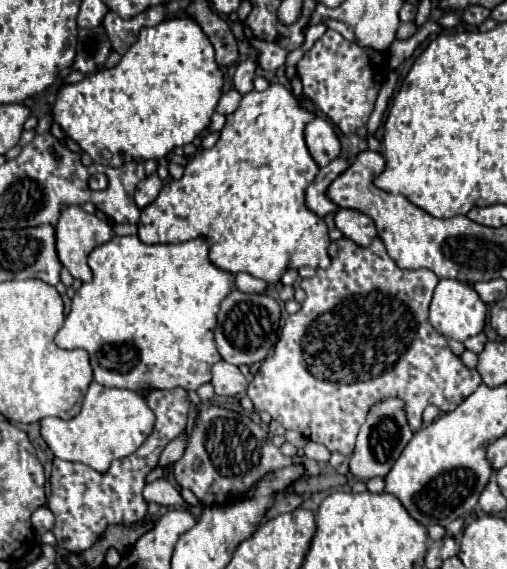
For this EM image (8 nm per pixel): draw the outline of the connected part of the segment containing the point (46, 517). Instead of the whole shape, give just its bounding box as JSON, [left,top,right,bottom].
[31,506,55,534]

